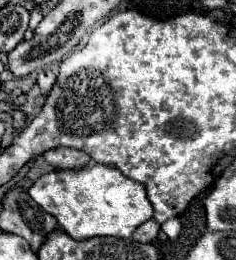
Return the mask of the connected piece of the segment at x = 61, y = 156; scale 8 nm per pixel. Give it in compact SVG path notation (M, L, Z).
M55 148L55 150L49 150L45 154L45 160L49 164L53 164L55 168L85 168L91 158L87 158L87 154L83 154L81 150L75 150L75 148Z

